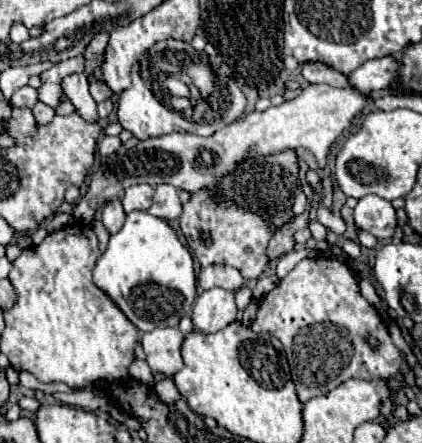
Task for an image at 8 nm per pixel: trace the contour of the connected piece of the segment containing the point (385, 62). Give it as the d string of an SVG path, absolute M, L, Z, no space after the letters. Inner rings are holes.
M394 56L374 58L350 74L350 86L358 88L364 94L370 94L372 90L384 90L396 82L398 70L400 62Z

